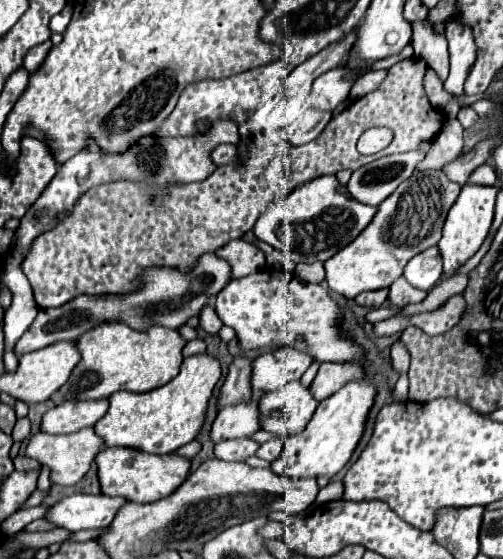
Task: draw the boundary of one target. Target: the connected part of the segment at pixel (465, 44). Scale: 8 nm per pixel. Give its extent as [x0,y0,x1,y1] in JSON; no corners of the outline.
[444,18,476,94]

